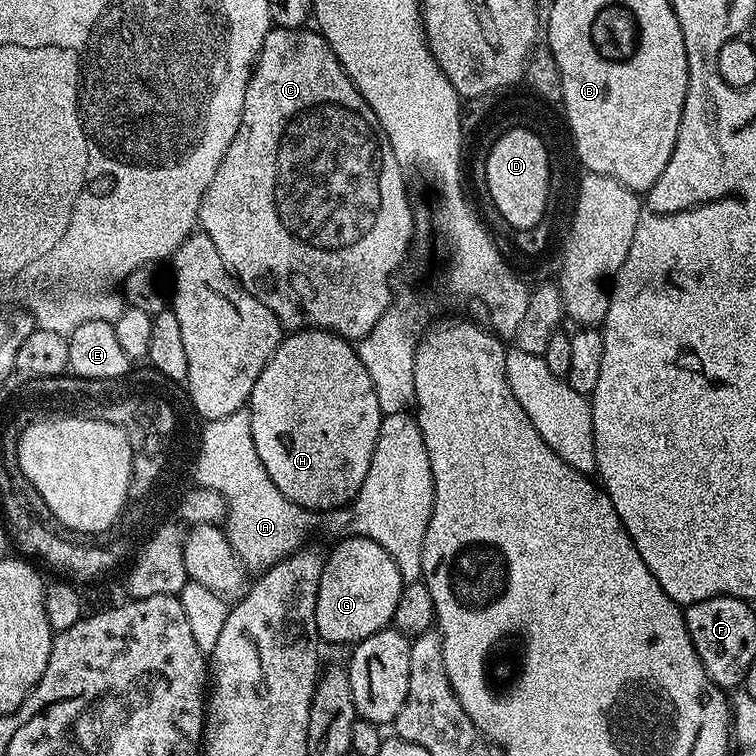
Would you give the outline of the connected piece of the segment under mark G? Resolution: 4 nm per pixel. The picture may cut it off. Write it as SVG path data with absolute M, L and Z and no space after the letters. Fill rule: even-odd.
M345 536L332 548L332 553L327 553L320 589L316 599L316 634L325 645L348 644L355 646L361 640L370 638L370 634L381 632L383 628L391 625L394 618L394 609L398 606L398 594L402 594L405 583L394 558L378 546L370 538L361 536Z

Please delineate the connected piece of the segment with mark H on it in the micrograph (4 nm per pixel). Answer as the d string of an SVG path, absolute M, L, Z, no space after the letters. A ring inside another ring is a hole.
M306 328L285 335L262 374L258 374L258 382L254 382L250 411L258 458L262 458L266 474L274 478L274 486L286 498L313 510L335 510L355 500L370 470L382 413L378 394L374 394L374 382L370 382L359 351L349 341L322 328Z

